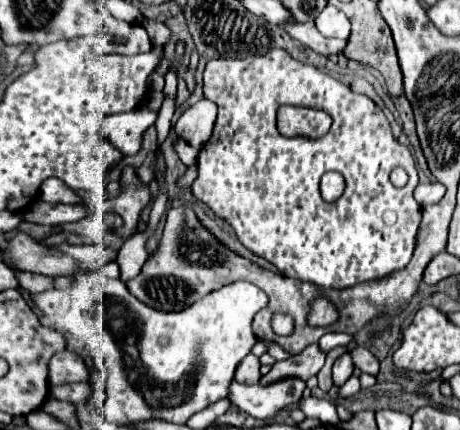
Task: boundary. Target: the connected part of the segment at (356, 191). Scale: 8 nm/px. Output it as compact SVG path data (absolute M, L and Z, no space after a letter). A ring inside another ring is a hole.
M270 48L266 52L260 52L260 54L248 54L248 56L242 56L242 58L218 56L216 60L208 60L206 68L204 68L204 86L202 86L202 90L204 90L204 98L212 100L218 106L218 120L216 120L216 126L214 126L212 142L208 142L200 152L202 154L202 168L200 168L200 156L198 156L198 176L192 182L192 192L194 192L196 198L200 198L204 204L208 204L220 218L224 218L232 226L232 230L236 232L238 240L248 250L252 250L254 254L258 254L258 256L266 258L268 262L272 262L284 276L296 278L296 280L302 280L302 282L312 282L312 284L324 286L324 288L346 288L346 286L362 284L362 282L368 282L368 280L378 280L378 278L388 276L394 270L400 270L402 266L406 266L410 262L410 258L414 254L414 248L416 248L418 226L420 226L420 220L422 220L422 206L412 196L412 192L414 192L414 188L418 184L418 172L416 172L416 166L414 166L410 150L392 136L392 130L390 130L390 124L388 124L384 112L368 96L354 94L346 84L334 80L332 76L320 72L314 66L308 66L308 64L298 62L298 60L292 60L292 56L288 52L282 52L282 49L274 48ZM284 104L304 106L304 108L318 108L318 110L328 112L332 116L332 120L334 120L330 132L326 136L318 138L318 140L280 136L280 132L276 130L276 114L278 114L278 108L284 106ZM396 166L402 166L410 176L410 180L408 180L408 184L404 188L394 188L390 178L388 178L390 172ZM330 170L336 170L336 172L340 172L344 176L346 188L344 188L344 194L336 202L328 204L320 196L320 178L322 178L324 172L330 172Z

